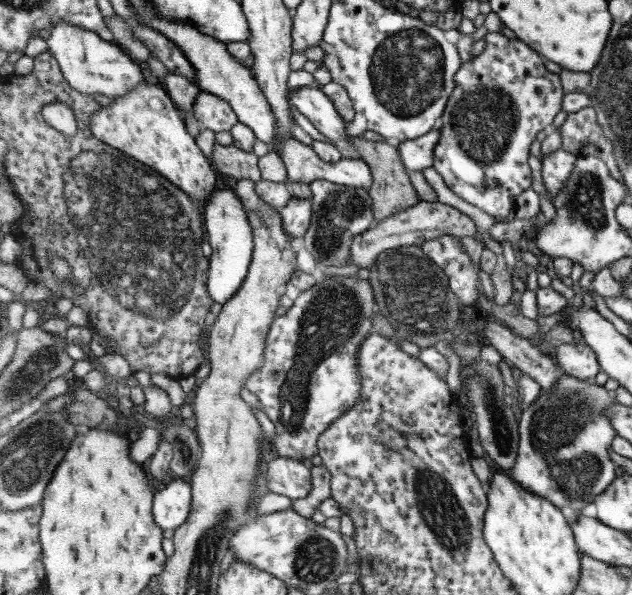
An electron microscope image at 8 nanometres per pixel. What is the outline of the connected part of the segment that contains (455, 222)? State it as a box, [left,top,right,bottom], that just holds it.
[350,202,476,270]

